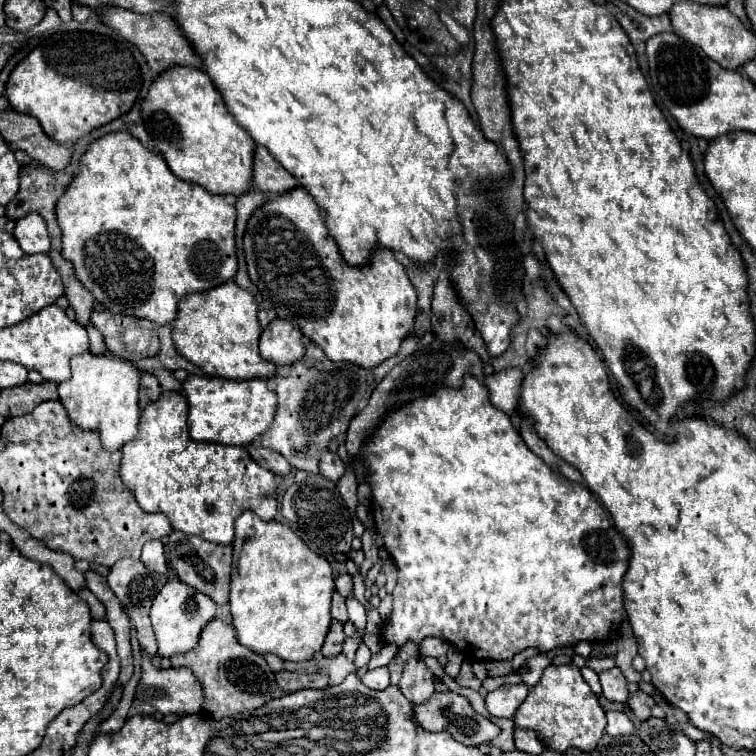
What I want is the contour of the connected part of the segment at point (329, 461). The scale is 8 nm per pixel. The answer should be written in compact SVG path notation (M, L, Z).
M324 450L320 456L320 474L332 482L336 482L344 474L344 464L340 462L338 454Z

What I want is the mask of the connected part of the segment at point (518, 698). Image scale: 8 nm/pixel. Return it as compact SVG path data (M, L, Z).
M510 684L502 686L498 690L492 690L486 694L486 708L492 716L498 718L512 718L516 708L522 704L522 700L528 694L526 684Z

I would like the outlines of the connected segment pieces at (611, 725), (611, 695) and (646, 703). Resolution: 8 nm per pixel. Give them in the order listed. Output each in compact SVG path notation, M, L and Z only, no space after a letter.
M606 712L608 716L608 726L606 726L606 732L610 736L626 736L626 734L632 734L634 732L634 724L632 720L624 714L624 712Z
M614 666L612 670L600 672L600 684L602 684L602 694L612 702L626 702L630 696L626 678L618 666Z
M636 692L636 694L630 696L628 706L632 708L634 716L636 716L640 722L644 722L644 720L648 720L648 718L652 716L652 708L656 706L656 702L654 702L652 696L648 696L648 694L644 694L644 692Z

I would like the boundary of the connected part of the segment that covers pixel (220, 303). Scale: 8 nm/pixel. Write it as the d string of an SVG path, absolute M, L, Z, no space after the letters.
M228 280L212 288L196 310L186 312L186 304L178 308L178 318L172 322L174 346L180 356L208 376L228 380L272 376L276 374L276 366L272 362L266 364L258 354L258 336L262 330L256 312L258 306L254 296L240 288L234 280Z

